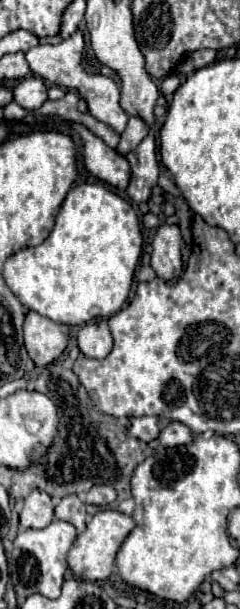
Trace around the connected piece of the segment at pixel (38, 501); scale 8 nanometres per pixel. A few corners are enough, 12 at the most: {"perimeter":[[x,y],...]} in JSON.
{"perimeter":[[33,491],[23,501],[19,525],[43,529],[53,521],[51,497]]}

